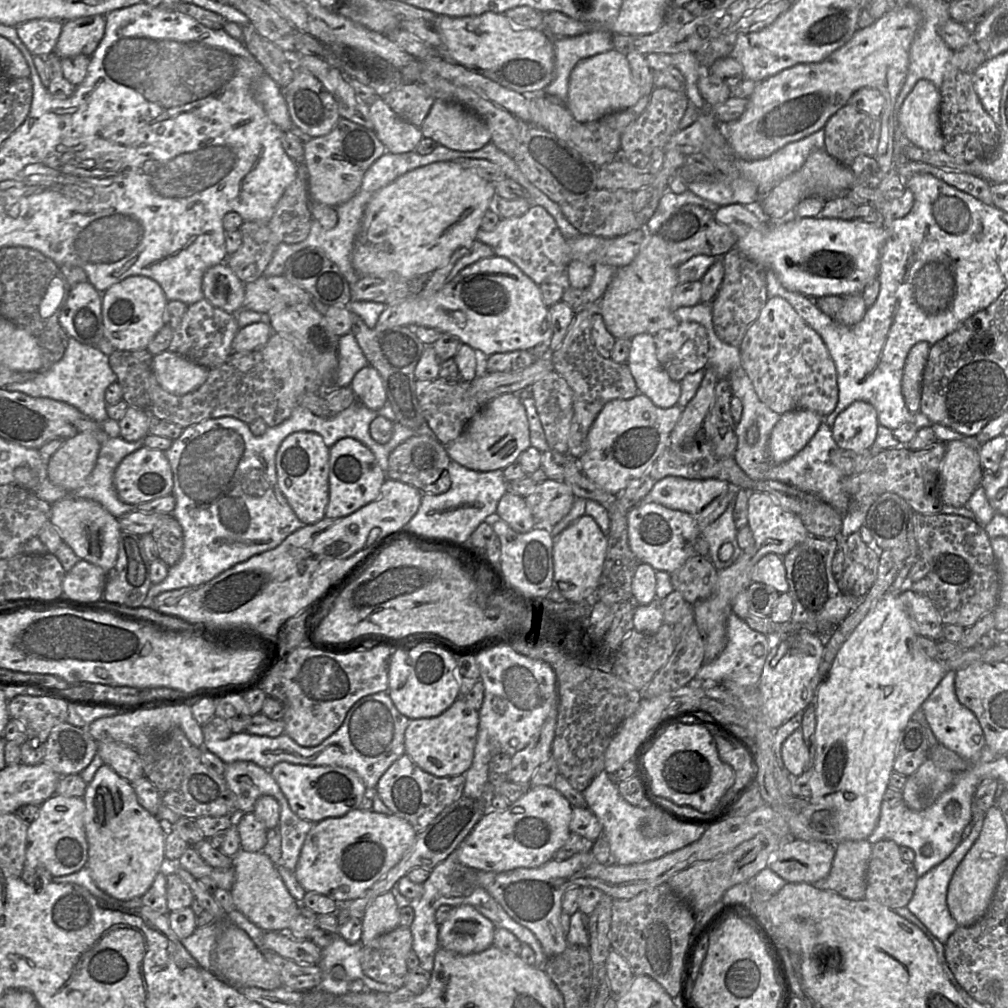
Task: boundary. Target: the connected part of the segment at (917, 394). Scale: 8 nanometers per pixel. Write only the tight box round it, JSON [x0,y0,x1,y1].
[902,341,931,412]

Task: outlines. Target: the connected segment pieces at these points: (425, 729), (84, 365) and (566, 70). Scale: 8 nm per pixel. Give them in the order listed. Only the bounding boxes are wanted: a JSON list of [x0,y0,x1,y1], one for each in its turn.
[[405,698,478,777],[5,337,117,423],[542,29,614,101]]

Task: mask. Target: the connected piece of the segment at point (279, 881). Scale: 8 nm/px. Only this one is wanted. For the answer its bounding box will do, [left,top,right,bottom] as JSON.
[230,849,301,933]

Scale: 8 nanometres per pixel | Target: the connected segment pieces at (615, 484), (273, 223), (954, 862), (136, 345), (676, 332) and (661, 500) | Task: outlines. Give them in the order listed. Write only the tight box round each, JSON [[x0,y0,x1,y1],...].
[[578,394,682,496],[225,163,312,283],[906,808,985,944],[101,276,168,351],[653,322,709,382],[646,476,740,514]]

